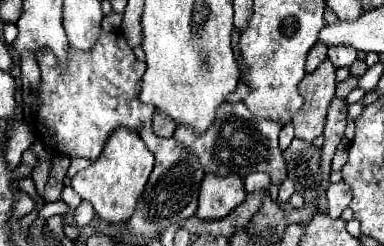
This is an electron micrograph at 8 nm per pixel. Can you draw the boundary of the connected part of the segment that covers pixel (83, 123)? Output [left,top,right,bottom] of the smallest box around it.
[37,32,153,160]

